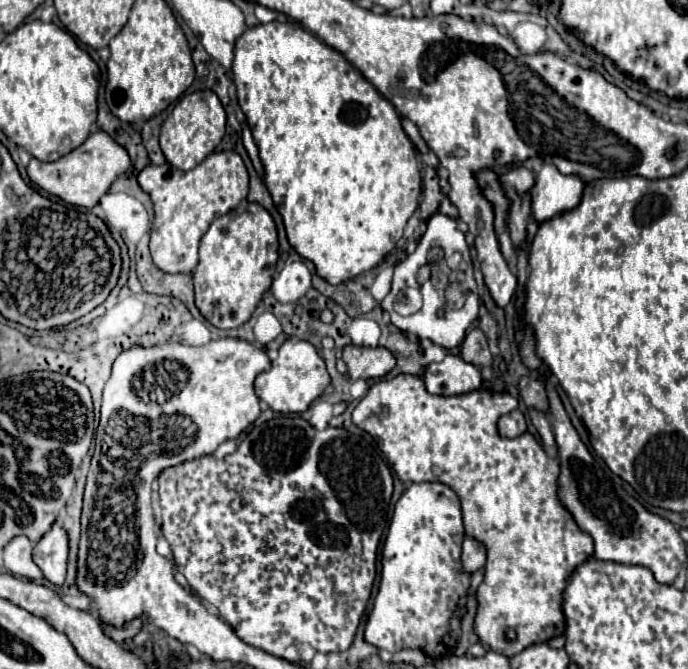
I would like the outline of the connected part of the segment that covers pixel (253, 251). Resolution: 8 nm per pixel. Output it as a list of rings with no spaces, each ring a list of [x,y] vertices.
[[[247,202],[243,206],[237,206],[229,214],[213,220],[209,230],[201,236],[199,264],[193,272],[195,306],[205,316],[205,320],[209,320],[215,328],[221,328],[221,330],[239,328],[241,324],[245,324],[251,318],[251,314],[253,314],[257,302],[261,300],[263,292],[269,290],[269,286],[271,286],[271,280],[273,280],[271,274],[275,274],[277,250],[279,250],[279,242],[277,242],[275,222],[269,216],[269,212],[259,204]]]

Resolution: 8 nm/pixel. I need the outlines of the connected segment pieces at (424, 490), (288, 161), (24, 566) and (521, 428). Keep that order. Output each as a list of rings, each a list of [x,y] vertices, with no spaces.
[[[421,482],[421,484],[411,484],[403,492],[403,496],[395,504],[393,520],[383,544],[381,582],[373,602],[375,606],[365,624],[365,642],[385,652],[403,648],[427,650],[427,646],[443,644],[443,638],[451,634],[453,614],[459,614],[459,620],[465,614],[465,608],[459,606],[457,602],[461,596],[469,594],[471,586],[471,574],[463,572],[461,564],[463,538],[465,530],[461,520],[461,504],[457,494],[449,486],[441,482]]]
[[[271,22],[271,24],[257,24],[253,28],[247,28],[239,42],[235,44],[235,58],[233,58],[233,82],[237,86],[237,98],[239,98],[239,106],[247,118],[247,124],[253,132],[253,140],[259,148],[259,158],[263,162],[265,168],[265,186],[285,222],[287,228],[287,238],[289,244],[297,250],[299,256],[311,260],[315,264],[317,274],[327,280],[329,284],[341,284],[347,282],[363,272],[373,270],[375,266],[379,266],[383,262],[383,258],[395,248],[397,240],[403,236],[403,228],[407,224],[407,220],[413,216],[415,208],[417,208],[417,200],[419,200],[419,192],[421,192],[421,174],[419,174],[419,166],[417,166],[417,158],[415,158],[415,150],[411,140],[407,138],[403,126],[401,126],[401,116],[395,110],[395,106],[385,100],[371,82],[367,82],[363,78],[363,74],[359,70],[355,70],[345,58],[343,54],[339,54],[337,50],[329,48],[327,44],[323,44],[319,38],[315,38],[311,32],[301,30],[301,28],[293,28],[291,22],[281,24],[281,22]]]
[[[15,536],[5,548],[3,548],[3,558],[5,558],[5,568],[15,574],[15,576],[23,576],[31,582],[43,584],[43,574],[41,570],[35,566],[35,562],[31,560],[31,550],[33,544],[29,538],[25,536]]]
[[[513,410],[505,416],[501,416],[497,422],[497,432],[501,438],[517,438],[517,436],[525,434],[525,430],[527,430],[525,416],[519,410]]]

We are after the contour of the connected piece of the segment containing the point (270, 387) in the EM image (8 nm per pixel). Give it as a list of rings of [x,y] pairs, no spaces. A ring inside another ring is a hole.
[[[287,338],[279,348],[277,358],[271,362],[271,368],[255,378],[255,394],[259,396],[259,400],[263,400],[271,410],[283,414],[305,412],[309,404],[325,392],[327,386],[329,374],[325,370],[323,358],[313,344],[299,338]]]

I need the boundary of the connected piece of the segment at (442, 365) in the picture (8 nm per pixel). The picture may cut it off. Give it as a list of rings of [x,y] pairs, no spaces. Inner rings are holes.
[[[451,354],[441,362],[433,362],[423,372],[423,382],[429,394],[455,396],[481,388],[483,378],[479,368],[463,360],[451,360]]]

